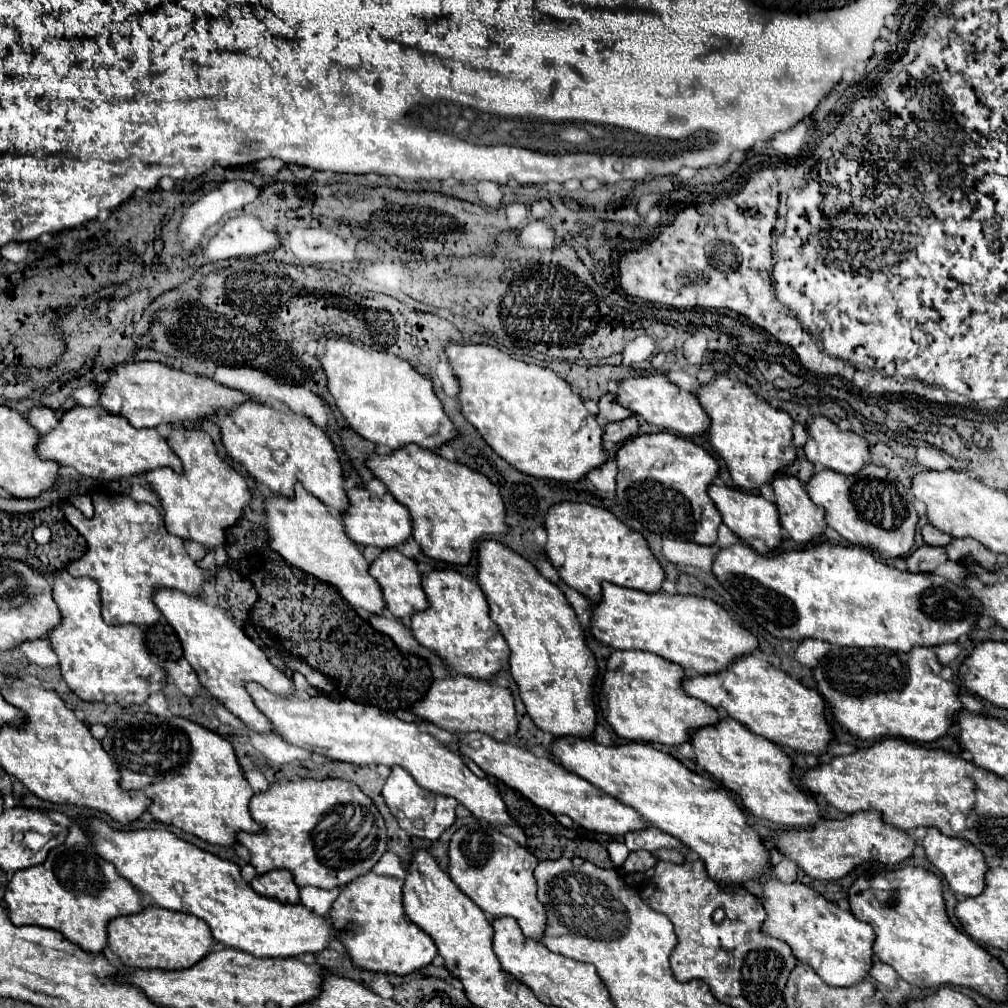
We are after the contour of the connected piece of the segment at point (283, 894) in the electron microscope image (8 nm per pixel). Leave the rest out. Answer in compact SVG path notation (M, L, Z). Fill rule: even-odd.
M271 870L267 874L255 876L251 880L251 888L263 896L269 896L281 902L289 902L289 904L299 902L299 888L289 870Z

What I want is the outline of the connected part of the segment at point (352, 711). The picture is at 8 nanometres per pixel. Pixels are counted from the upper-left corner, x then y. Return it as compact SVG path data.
M247 682L245 690L249 692L249 696L253 698L255 706L271 720L273 730L289 744L305 748L313 754L321 754L327 756L329 760L339 760L339 762L349 762L355 766L401 766L405 768L419 786L423 786L429 792L437 792L443 796L453 796L457 798L473 816L493 824L511 824L511 816L507 814L505 802L501 800L497 788L487 780L487 778L477 778L461 760L461 756L457 756L455 752L447 750L443 744L439 744L423 726L413 724L413 722L403 722L399 720L395 714L391 712L383 712L377 706L363 706L357 702L351 702L349 698L343 700L333 700L329 696L309 696L307 700L299 698L299 696L281 696L281 694L271 694L267 688L263 688L257 682Z

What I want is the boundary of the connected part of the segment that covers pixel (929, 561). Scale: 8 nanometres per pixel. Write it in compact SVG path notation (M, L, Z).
M921 546L915 552L911 552L907 558L907 570L909 572L933 572L937 566L947 562L945 548L933 548L933 546Z

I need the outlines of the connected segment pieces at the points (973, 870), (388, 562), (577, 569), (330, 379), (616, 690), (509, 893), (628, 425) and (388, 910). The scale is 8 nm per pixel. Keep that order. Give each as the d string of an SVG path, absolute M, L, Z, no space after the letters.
M927 828L927 836L923 838L923 848L927 860L945 876L951 890L959 896L979 896L985 888L985 872L987 864L983 860L983 852L971 846L971 842L963 842L959 838L949 838L941 834L937 828Z
M383 550L381 556L371 562L369 572L379 582L385 606L395 618L411 616L429 604L415 560L403 556L399 550Z
M559 502L545 516L545 554L559 578L591 602L601 598L601 582L619 584L643 592L659 592L665 580L663 568L651 554L645 538L617 520L609 510L579 502Z
M327 336L317 358L327 376L327 388L347 424L373 444L397 450L413 442L435 450L455 436L455 428L433 392L431 380L423 378L399 356L351 342L345 336Z
M615 650L609 660L601 682L599 708L605 720L613 726L615 734L631 742L677 746L687 742L689 730L703 728L719 722L713 706L687 696L681 690L685 670L673 662L641 650Z
M479 820L463 824L455 830L449 842L449 876L451 880L481 908L487 912L489 918L499 916L513 916L521 926L527 938L541 938L545 930L543 918L543 904L539 904L535 892L535 878L533 870L537 866L537 858L511 840L509 836L501 834L493 826L487 826Z
M633 416L631 418L625 418L621 422L611 422L603 430L603 442L609 442L609 444L625 442L631 436L637 434L637 428L639 428L639 424L637 424L637 420Z
M369 872L367 876L359 876L355 882L349 882L345 888L341 888L331 906L329 922L335 928L345 952L361 970L405 976L425 968L437 956L431 936L407 918L401 904L401 886L403 880L399 878L387 878Z

